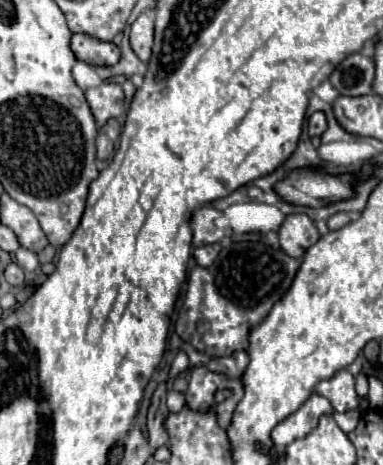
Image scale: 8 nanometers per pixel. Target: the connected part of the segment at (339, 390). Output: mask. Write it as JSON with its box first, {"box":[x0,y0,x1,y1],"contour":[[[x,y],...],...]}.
{"box":[316,369,360,413],"contour":[[[346,369],[338,371],[332,379],[320,381],[316,385],[316,393],[324,395],[332,403],[334,411],[338,413],[360,409],[360,397],[356,395],[356,389],[354,389],[354,377]]]}

